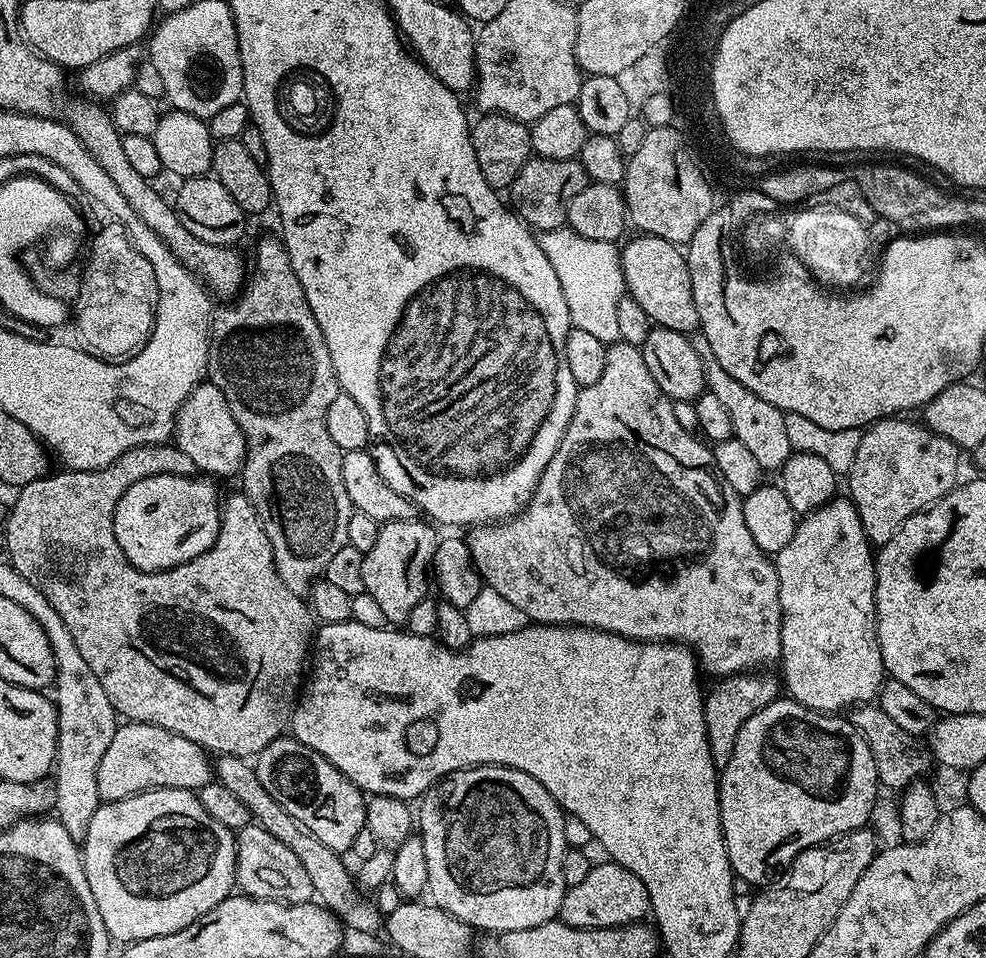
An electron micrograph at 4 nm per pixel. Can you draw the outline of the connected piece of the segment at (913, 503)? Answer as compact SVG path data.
M885 418L865 427L858 450L854 456L852 468L846 473L848 492L852 505L858 510L864 532L873 545L879 546L890 542L894 534L904 525L904 520L915 512L923 512L958 483L956 471L960 468L961 449L945 436L931 432L923 423L908 420L912 418Z

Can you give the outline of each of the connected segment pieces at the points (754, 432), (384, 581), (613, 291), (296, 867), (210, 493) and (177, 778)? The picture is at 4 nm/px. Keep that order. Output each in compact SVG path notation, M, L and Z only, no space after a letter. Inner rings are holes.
M699 330L691 333L690 339L694 350L698 353L698 358L702 358L704 367L704 383L707 391L712 392L726 406L726 411L730 414L732 423L732 435L750 449L750 454L765 470L778 470L786 462L786 458L793 453L793 448L788 438L786 438L786 427L784 425L785 413L779 408L770 406L770 402L765 402L763 398L758 398L754 390L746 390L738 378L730 378L726 370L722 370L722 365L718 363L714 349L710 347L710 342L706 339L706 334Z
M424 518L389 520L380 524L378 538L374 542L374 546L370 546L370 550L364 553L364 561L362 562L364 591L370 594L370 598L376 599L379 608L382 610L382 617L389 625L403 625L408 619L410 610L414 610L414 606L418 606L418 602L422 602L426 598L427 592L424 591L427 590L428 584L430 588L430 569L432 559L436 553L436 542L438 539L438 533L435 530L437 531Z
M567 226L540 232L538 239L546 258L550 258L550 266L554 266L554 274L558 274L558 282L562 282L573 325L594 334L606 346L617 343L618 302L626 295L620 248L613 242L582 238L582 234Z
M258 823L248 824L235 833L236 882L235 887L243 895L256 900L279 900L281 904L306 904L315 897L314 885L306 874L306 866L284 842L278 842L270 830Z
M158 474L130 485L114 510L114 538L118 538L122 554L126 554L135 568L140 568L143 572L165 572L168 568L190 562L198 558L198 554L212 549L220 529L222 496L216 493L216 488L211 483L215 484L204 474Z
M131 722L119 725L106 754L102 754L97 776L98 794L104 802L130 798L139 792L149 792L152 788L198 790L213 783L213 780L214 764L209 753L190 742L190 738L162 730L162 726Z

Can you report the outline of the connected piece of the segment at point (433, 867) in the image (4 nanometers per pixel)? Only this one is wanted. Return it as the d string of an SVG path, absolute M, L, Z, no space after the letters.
M482 764L479 768L464 768L460 772L453 772L452 775L444 777L424 793L419 804L418 837L424 847L426 869L429 870L427 891L430 894L432 892L430 900L437 908L449 912L454 918L468 924L473 930L480 931L481 928L482 931L493 932L493 934L526 930L530 926L542 926L542 922L555 920L559 917L562 898L566 891L566 885L562 878L562 858L566 851L562 834L565 813L556 803L555 798L546 790L546 786L542 786L542 782L530 778L530 774L522 774L522 770L501 768L498 764Z

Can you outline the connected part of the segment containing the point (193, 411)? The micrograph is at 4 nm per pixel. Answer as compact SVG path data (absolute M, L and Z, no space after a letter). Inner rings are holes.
M211 382L197 384L196 389L186 398L186 402L182 402L176 415L174 443L182 450L182 454L193 460L197 470L212 478L239 477L244 459L248 456L246 438L238 422L234 422L234 414L230 414L230 402L226 402L226 394L222 394L222 390L218 390L218 386Z

